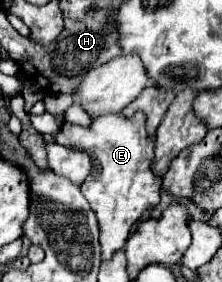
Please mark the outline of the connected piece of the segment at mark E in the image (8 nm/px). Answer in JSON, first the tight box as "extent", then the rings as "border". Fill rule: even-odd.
{"extent":[57,113,161,261],"border":[[[117,113],[93,119],[91,127],[79,127],[65,121],[57,133],[57,143],[83,147],[101,163],[101,175],[89,177],[81,185],[81,191],[97,215],[101,231],[101,259],[109,261],[119,249],[125,247],[131,227],[143,217],[143,213],[159,203],[161,177],[153,175],[151,171],[155,141],[149,139],[145,131],[145,119],[141,119],[141,115],[125,119],[121,113]]]}

